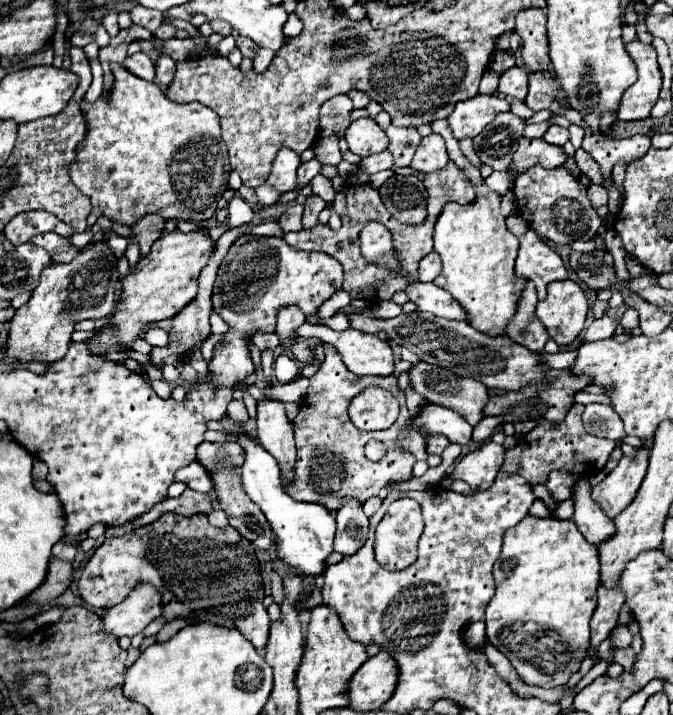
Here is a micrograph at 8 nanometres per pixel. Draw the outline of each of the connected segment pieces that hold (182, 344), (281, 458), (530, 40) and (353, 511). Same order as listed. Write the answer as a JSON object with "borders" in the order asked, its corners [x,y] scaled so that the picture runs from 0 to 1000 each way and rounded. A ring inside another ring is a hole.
{"borders":[[[[357,316],[357,319],[342,319],[342,322],[336,322],[330,330],[327,330],[327,336],[321,338],[321,344],[318,344],[318,352],[315,352],[315,361],[312,361],[312,369],[300,378],[300,383],[297,383],[297,389],[294,389],[294,397],[297,397],[297,403],[294,403],[294,411],[291,411],[291,417],[267,436],[267,439],[262,439],[262,445],[256,445],[256,464],[253,464],[253,484],[247,484],[247,487],[229,487],[226,490],[226,506],[238,515],[241,509],[262,509],[264,503],[276,503],[276,498],[279,498],[279,492],[285,492],[285,487],[291,484],[291,481],[297,481],[297,476],[306,476],[309,473],[309,467],[312,467],[312,436],[315,436],[315,400],[318,400],[318,392],[321,392],[321,380],[324,380],[324,372],[327,372],[327,366],[330,366],[330,361],[336,358],[336,352],[339,352],[339,347],[345,344],[345,338],[351,336],[351,333],[357,333],[360,327],[366,324],[366,316]]],[[[389,557],[383,565],[383,615],[398,629],[419,655],[419,671],[428,671],[434,663],[434,646],[440,646],[440,624],[437,624],[437,601],[434,590],[425,582],[425,571],[419,562],[404,557]]],[[[790,11],[790,14],[776,14],[770,22],[767,22],[767,45],[770,50],[776,53],[776,67],[773,67],[773,76],[776,76],[776,84],[779,90],[785,92],[785,101],[817,101],[820,106],[823,98],[820,98],[820,87],[817,87],[817,78],[814,78],[814,53],[811,53],[811,17],[802,14],[802,11]]],[[[517,699],[502,716],[499,716],[499,755],[496,755],[496,769],[520,778],[529,775],[541,758],[547,755],[547,722],[538,713],[535,702]]]]}

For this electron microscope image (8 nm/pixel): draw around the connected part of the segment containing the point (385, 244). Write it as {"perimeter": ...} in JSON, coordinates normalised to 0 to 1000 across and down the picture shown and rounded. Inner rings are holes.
{"perimeter":[[[547,310],[547,316],[541,316],[541,322],[535,324],[535,344],[547,366],[594,375],[591,355],[588,350],[582,350],[582,330],[565,310]]]}

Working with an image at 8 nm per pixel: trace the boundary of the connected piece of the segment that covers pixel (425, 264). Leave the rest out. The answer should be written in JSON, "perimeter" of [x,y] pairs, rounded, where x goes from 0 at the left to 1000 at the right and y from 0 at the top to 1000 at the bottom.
{"perimeter":[[[648,352],[636,355],[636,358],[624,366],[624,375],[621,375],[624,394],[645,394],[645,389],[654,383],[654,378],[657,378],[654,358],[651,358]]]}

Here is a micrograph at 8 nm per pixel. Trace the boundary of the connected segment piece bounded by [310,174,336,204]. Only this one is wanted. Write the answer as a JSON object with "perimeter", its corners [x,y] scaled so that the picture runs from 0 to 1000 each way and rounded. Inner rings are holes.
{"perimeter":[[[473,243],[473,246],[461,255],[461,260],[464,260],[464,263],[467,263],[467,269],[470,269],[475,277],[481,277],[487,285],[493,285],[493,283],[496,283],[499,269],[496,269],[496,263],[493,263],[493,257],[490,257],[490,252],[487,252],[484,246]]]}

